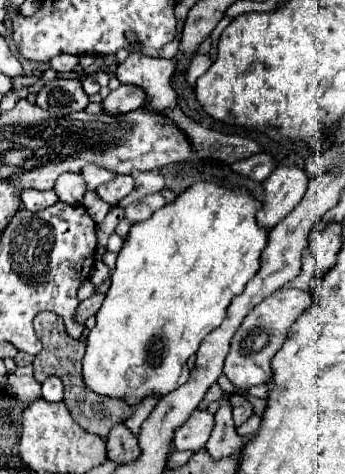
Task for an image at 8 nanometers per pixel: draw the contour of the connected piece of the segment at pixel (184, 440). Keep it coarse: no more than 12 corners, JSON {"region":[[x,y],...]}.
{"region":[[194,410],[174,434],[174,450],[198,452],[210,440],[214,416]]}

